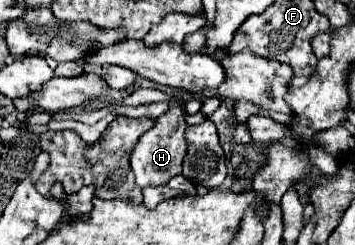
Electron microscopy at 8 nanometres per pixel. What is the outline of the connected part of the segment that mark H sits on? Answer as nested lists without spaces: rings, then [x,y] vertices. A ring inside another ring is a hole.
[[[171,98],[169,100],[169,110],[157,118],[155,126],[145,132],[137,144],[137,148],[131,152],[131,168],[135,172],[137,186],[147,188],[147,186],[161,186],[167,184],[173,176],[181,174],[183,170],[183,160],[187,156],[187,140],[185,140],[185,102],[181,98]]]

